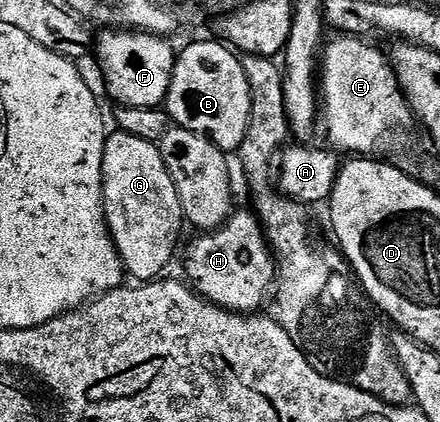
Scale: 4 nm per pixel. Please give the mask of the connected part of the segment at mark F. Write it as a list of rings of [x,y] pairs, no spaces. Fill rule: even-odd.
[[[104,29],[93,46],[94,57],[99,57],[107,90],[119,101],[120,107],[162,107],[167,100],[169,84],[177,57],[176,47],[171,47],[166,37],[138,30]]]

